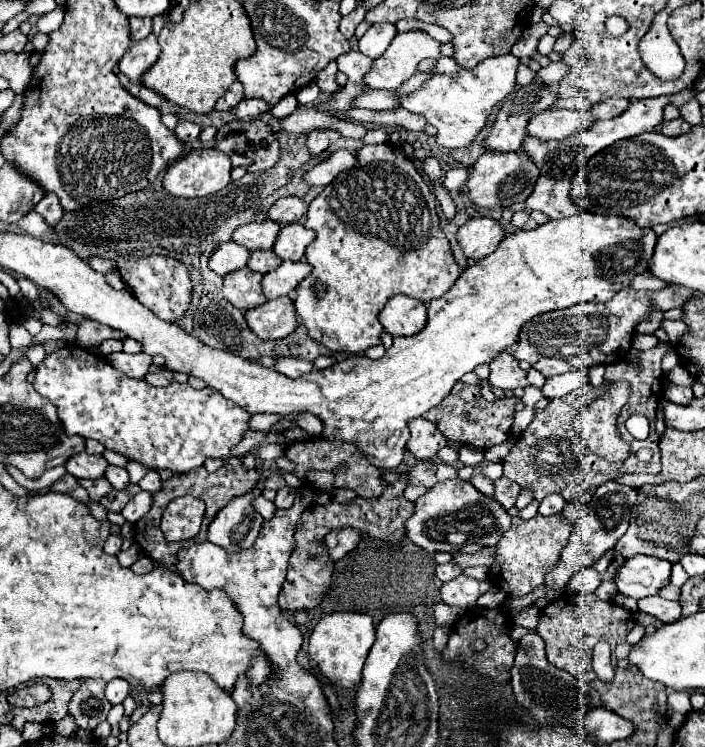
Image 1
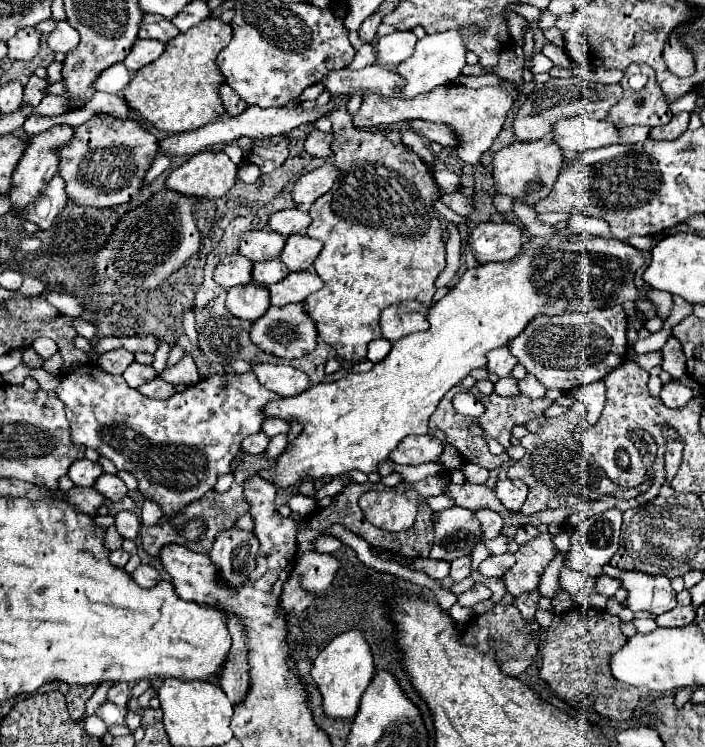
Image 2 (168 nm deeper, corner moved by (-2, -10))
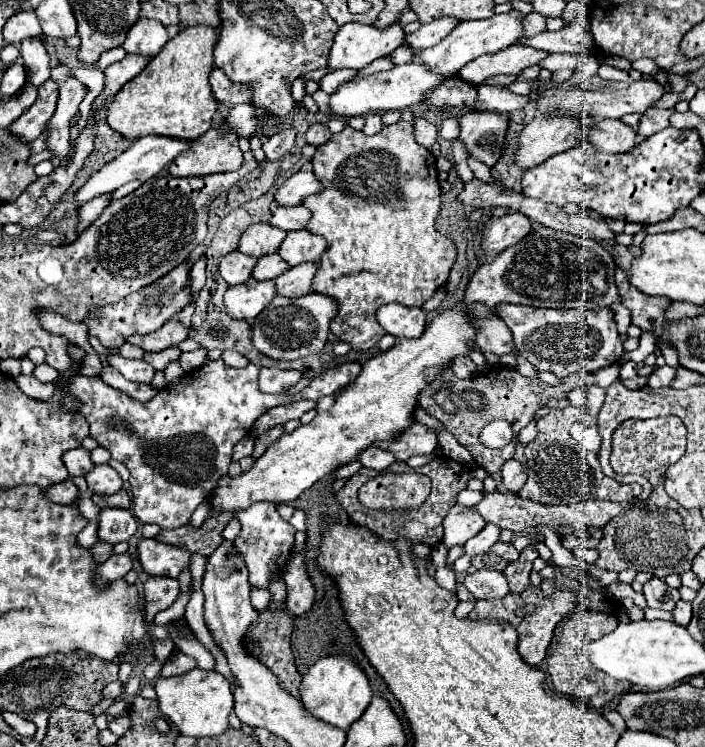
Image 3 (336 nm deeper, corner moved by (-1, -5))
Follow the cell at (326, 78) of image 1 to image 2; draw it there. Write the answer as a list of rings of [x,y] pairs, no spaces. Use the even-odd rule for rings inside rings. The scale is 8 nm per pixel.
[[[345,106],[329,116],[333,124],[333,166],[339,170],[335,186],[311,204],[311,226],[307,236],[321,240],[323,254],[315,260],[315,270],[325,286],[305,300],[307,314],[315,320],[319,338],[331,344],[339,358],[361,362],[367,356],[367,344],[381,338],[379,314],[383,308],[403,302],[417,300],[431,304],[435,294],[435,280],[445,268],[445,240],[439,226],[439,216],[433,202],[439,198],[439,190],[427,164],[405,144],[389,142],[381,132],[371,134],[369,130],[357,130],[347,114]]]

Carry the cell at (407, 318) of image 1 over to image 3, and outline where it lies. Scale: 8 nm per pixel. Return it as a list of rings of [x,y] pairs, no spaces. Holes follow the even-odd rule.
[[[386,303],[376,313],[378,323],[386,333],[402,339],[416,339],[424,333],[426,327],[426,309],[422,307],[406,307],[402,303]]]

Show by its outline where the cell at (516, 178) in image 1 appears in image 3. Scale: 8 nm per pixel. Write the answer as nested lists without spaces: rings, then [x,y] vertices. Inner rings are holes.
[[[534,117],[522,131],[518,149],[514,153],[514,165],[522,171],[544,163],[544,159],[568,151],[584,139],[592,119],[570,117]]]

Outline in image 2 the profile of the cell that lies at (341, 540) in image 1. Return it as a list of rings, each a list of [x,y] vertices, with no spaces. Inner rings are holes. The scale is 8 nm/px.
[[[313,550],[303,552],[295,564],[295,572],[301,578],[301,588],[313,594],[319,594],[325,588],[329,588],[337,568],[339,568],[339,560],[335,556],[317,554]]]

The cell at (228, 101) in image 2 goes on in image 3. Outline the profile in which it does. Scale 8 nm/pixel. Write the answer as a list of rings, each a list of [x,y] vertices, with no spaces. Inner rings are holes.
[[[214,69],[210,73],[210,87],[218,103],[226,107],[234,107],[238,103],[252,103],[250,99],[250,89],[238,83],[232,83],[222,69]]]

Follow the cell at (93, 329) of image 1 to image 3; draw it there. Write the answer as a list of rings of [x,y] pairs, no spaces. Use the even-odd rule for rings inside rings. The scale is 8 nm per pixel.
[[[170,319],[170,323],[164,323],[158,331],[150,335],[132,335],[128,343],[134,343],[142,347],[144,351],[162,351],[166,347],[174,347],[180,341],[188,337],[188,327],[184,327],[178,319]]]

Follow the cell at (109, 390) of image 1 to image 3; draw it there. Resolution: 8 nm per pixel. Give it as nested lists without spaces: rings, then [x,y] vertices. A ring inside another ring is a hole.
[[[216,359],[216,361],[204,363],[198,371],[186,373],[178,383],[168,385],[168,389],[162,389],[162,391],[160,391],[154,399],[150,399],[148,403],[138,403],[136,399],[130,399],[124,391],[114,391],[108,383],[102,383],[100,377],[86,377],[86,375],[74,375],[74,377],[70,379],[70,395],[72,395],[76,401],[80,401],[78,413],[86,417],[86,421],[88,421],[88,425],[90,425],[90,437],[96,439],[100,447],[108,449],[108,451],[112,453],[112,459],[124,463],[124,465],[130,469],[130,485],[132,485],[132,501],[134,501],[132,511],[134,511],[134,515],[136,515],[142,523],[156,523],[156,525],[162,527],[162,529],[176,529],[176,527],[182,527],[182,525],[186,525],[186,523],[190,521],[194,509],[196,509],[196,507],[202,503],[202,499],[218,485],[218,479],[222,479],[222,477],[228,473],[228,465],[232,463],[232,449],[234,449],[234,445],[236,445],[242,437],[246,437],[246,435],[250,433],[254,421],[256,421],[264,411],[268,411],[270,407],[294,403],[294,401],[300,401],[300,399],[314,399],[314,401],[316,401],[316,399],[320,399],[320,397],[324,397],[324,395],[332,395],[334,391],[338,391],[340,387],[344,387],[344,385],[348,385],[352,379],[356,379],[356,375],[358,375],[360,371],[362,371],[362,365],[360,365],[360,363],[342,363],[342,365],[334,367],[334,369],[328,369],[326,373],[314,377],[312,383],[310,383],[308,387],[304,387],[302,391],[298,391],[296,395],[288,395],[288,397],[286,397],[284,393],[282,393],[282,395],[266,395],[266,393],[260,391],[260,387],[258,387],[258,367],[256,367],[254,363],[250,363],[250,365],[244,367],[244,369],[234,369],[234,367],[226,365],[222,359]]]

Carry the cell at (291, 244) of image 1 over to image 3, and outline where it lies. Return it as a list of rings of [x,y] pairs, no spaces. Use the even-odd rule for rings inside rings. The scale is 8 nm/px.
[[[302,229],[302,231],[292,231],[286,235],[286,239],[282,241],[278,253],[282,255],[282,259],[294,267],[300,263],[308,263],[308,261],[318,261],[320,255],[326,249],[326,239],[312,235],[310,231]]]

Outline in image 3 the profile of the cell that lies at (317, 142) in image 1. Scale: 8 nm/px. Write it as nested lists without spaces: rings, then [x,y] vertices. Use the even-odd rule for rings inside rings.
[[[314,123],[314,125],[308,129],[308,133],[306,133],[306,143],[318,147],[318,145],[326,143],[326,141],[330,139],[330,135],[332,135],[332,133],[330,133],[328,125],[324,125],[324,123]]]

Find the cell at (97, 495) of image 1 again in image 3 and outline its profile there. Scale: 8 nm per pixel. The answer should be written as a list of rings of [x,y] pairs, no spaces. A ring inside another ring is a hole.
[[[66,479],[64,483],[52,485],[52,487],[46,489],[44,493],[46,493],[46,497],[48,497],[50,501],[62,503],[62,505],[74,505],[74,503],[80,499],[80,491],[78,491],[78,487],[76,487],[70,479]]]

